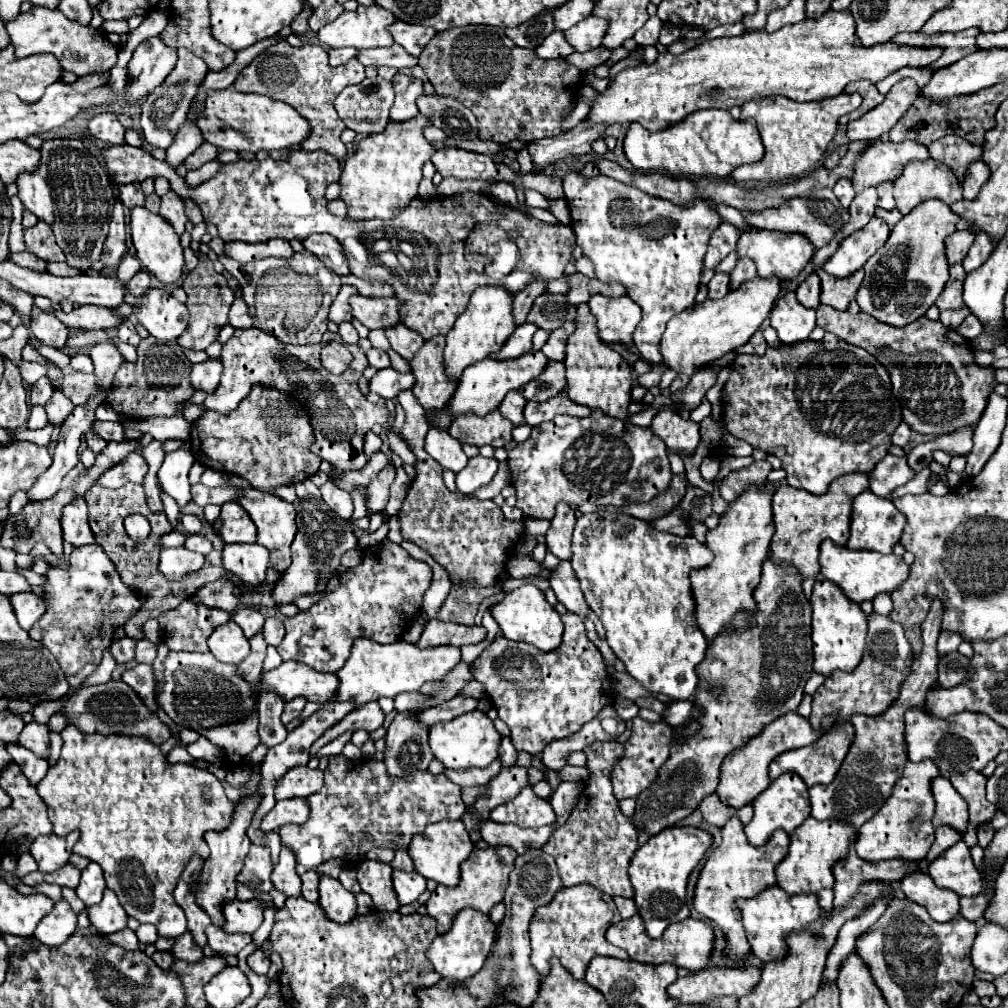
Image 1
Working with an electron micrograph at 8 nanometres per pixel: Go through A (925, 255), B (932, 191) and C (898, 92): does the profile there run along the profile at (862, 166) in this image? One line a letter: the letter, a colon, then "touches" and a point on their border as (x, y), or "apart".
A: apart
B: touches (907, 163)
C: touches (877, 139)

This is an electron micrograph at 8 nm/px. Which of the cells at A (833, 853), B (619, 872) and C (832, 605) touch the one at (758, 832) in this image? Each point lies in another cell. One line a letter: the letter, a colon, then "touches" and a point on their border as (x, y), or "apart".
A: touches (801, 825)
B: apart
C: apart

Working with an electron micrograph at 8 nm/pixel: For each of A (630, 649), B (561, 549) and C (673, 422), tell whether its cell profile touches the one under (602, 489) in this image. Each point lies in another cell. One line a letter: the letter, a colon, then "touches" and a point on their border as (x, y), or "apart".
A: touches (612, 508)
B: touches (557, 505)
C: touches (658, 437)

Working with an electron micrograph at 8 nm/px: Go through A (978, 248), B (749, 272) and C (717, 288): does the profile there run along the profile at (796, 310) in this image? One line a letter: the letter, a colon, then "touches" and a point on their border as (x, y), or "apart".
A: apart
B: apart
C: apart

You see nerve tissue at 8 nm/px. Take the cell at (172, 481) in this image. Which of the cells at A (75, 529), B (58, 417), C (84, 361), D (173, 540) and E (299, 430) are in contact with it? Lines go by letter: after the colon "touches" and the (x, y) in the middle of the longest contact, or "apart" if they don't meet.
A: apart
B: apart
C: apart
D: apart
E: touches (193, 456)

